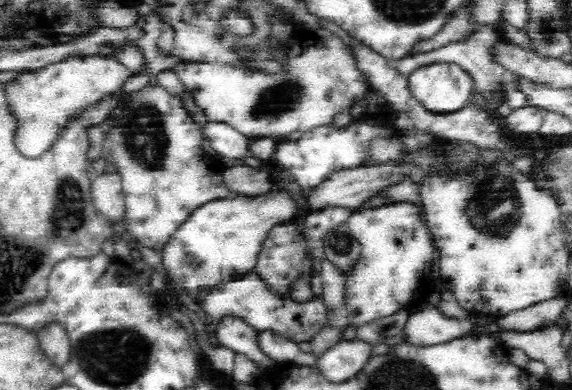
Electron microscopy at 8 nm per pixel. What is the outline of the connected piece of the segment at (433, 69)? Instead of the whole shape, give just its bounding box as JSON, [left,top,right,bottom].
[408,64,472,113]

